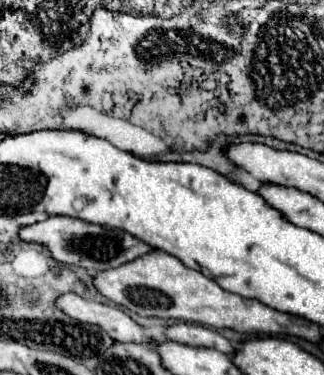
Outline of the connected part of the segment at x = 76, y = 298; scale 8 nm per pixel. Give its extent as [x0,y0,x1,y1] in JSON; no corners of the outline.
[55,293,151,343]

